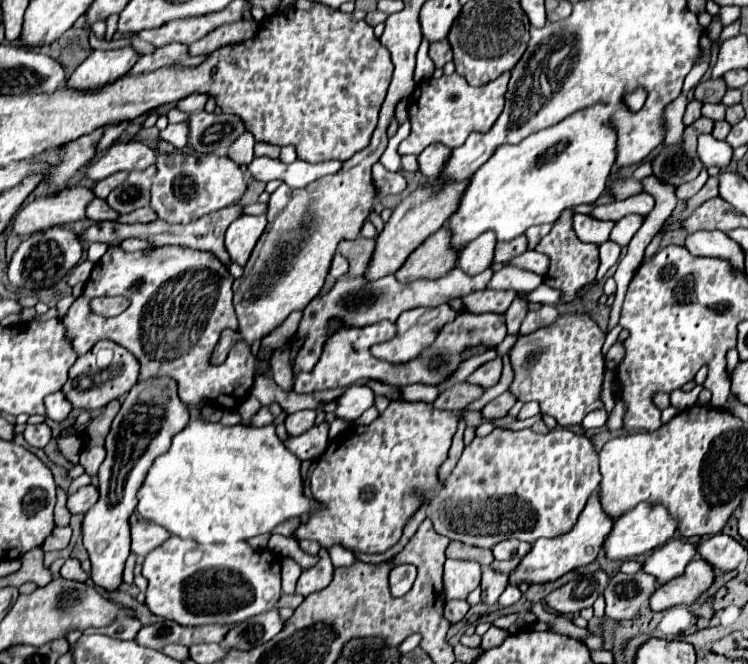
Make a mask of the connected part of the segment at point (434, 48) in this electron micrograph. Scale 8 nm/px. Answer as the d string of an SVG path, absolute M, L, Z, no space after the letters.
M449 40L433 42L431 48L429 48L429 56L431 56L431 60L435 62L437 68L443 68L449 60L453 60L453 50L451 50Z

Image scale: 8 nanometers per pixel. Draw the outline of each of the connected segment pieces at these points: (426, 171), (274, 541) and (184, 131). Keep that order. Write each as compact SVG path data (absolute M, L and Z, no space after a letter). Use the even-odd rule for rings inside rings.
M429 144L419 156L419 172L427 178L435 178L435 174L439 174L439 166L443 166L443 158L447 158L447 154L451 154L451 150L443 144Z
M273 534L273 536L271 536L267 548L269 548L271 552L279 554L279 556L291 556L301 568L311 568L311 566L315 566L315 564L317 564L317 558L319 558L319 556L309 556L309 554L305 554L305 552L299 548L297 540L285 538L285 536L279 536L279 534Z
M189 122L169 124L159 136L163 140L171 142L175 148L183 148L183 146L187 146L187 140L189 140Z

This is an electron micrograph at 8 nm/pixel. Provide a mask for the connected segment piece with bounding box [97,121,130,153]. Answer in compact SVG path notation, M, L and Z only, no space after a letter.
M124 121L119 124L108 126L97 144L97 152L101 153L109 148L120 137L123 131L130 124L130 121Z

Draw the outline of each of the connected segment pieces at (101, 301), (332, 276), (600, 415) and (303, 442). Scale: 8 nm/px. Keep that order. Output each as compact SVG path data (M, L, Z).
M101 296L101 298L93 298L89 302L89 308L93 314L99 314L99 316L117 316L121 314L125 308L127 308L127 300L123 296L113 296L113 298L107 298L107 296Z
M335 254L331 268L329 268L329 280L337 280L339 276L343 276L347 272L347 268L349 268L349 262L341 254Z
M601 408L601 410L593 410L593 412L581 422L581 426L583 426L585 430L589 430L589 428L601 428L601 426L605 424L605 420L607 420L607 412Z
M321 422L319 426L313 426L305 434L285 440L285 446L293 454L299 454L301 460L319 458L323 454L323 450L327 448L327 434L329 434L329 424Z

